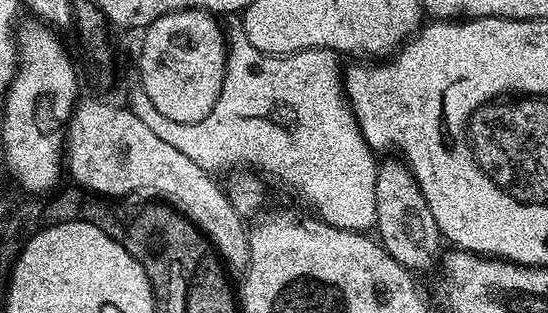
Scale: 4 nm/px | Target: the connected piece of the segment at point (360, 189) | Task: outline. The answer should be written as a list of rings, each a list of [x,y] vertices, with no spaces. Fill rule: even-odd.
[[[235,31],[235,34],[230,34],[229,37],[225,79],[221,83],[221,95],[217,95],[217,103],[213,103],[213,111],[209,111],[209,115],[205,115],[205,119],[201,119],[197,123],[185,123],[178,126],[177,144],[181,155],[189,155],[189,159],[193,159],[193,163],[197,163],[203,170],[212,175],[218,174],[218,169],[235,171],[240,166],[246,167],[259,175],[268,173],[269,176],[276,177],[281,184],[288,185],[293,192],[300,193],[316,209],[312,210],[327,225],[332,225],[338,229],[354,229],[356,231],[374,230],[375,216],[377,215],[377,175],[379,174],[377,157],[365,143],[365,139],[359,130],[359,124],[351,110],[351,103],[347,100],[347,91],[343,87],[344,70],[341,65],[339,69],[339,61],[340,58],[331,49],[302,49],[296,53],[284,53],[282,55],[258,53],[253,47],[253,43],[249,43],[249,39],[245,39],[242,31]]]

